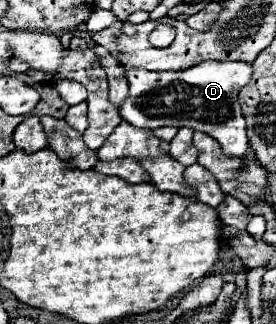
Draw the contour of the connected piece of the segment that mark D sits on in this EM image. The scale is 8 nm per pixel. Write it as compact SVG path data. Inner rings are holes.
M202 61L184 71L146 71L126 69L130 85L128 101L120 107L124 121L134 127L156 129L164 125L190 127L214 137L226 157L240 157L248 153L246 121L240 111L238 91L250 81L252 65L240 61Z

